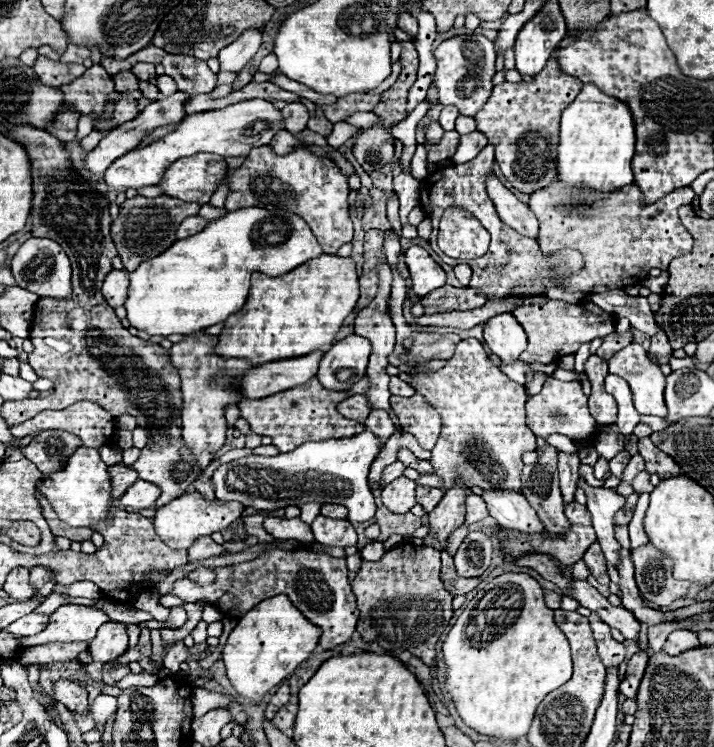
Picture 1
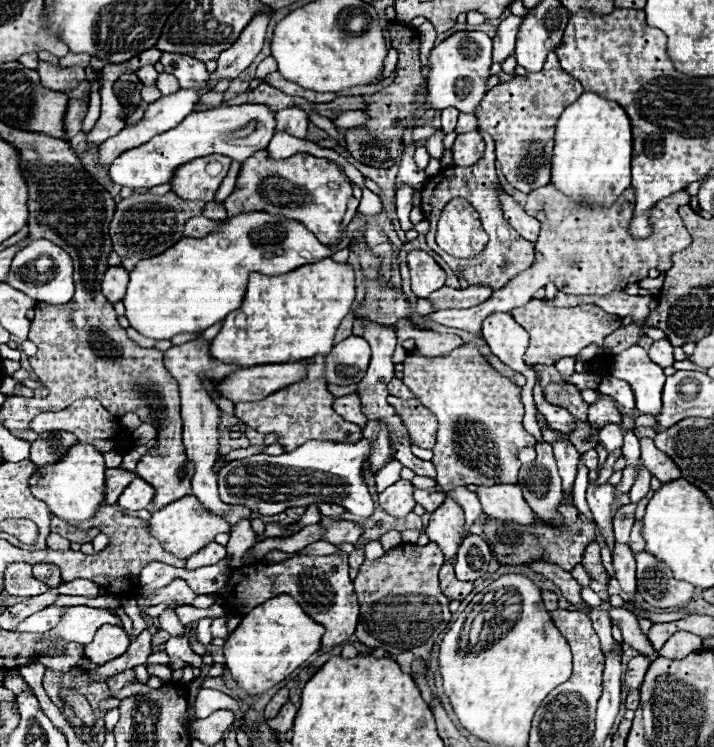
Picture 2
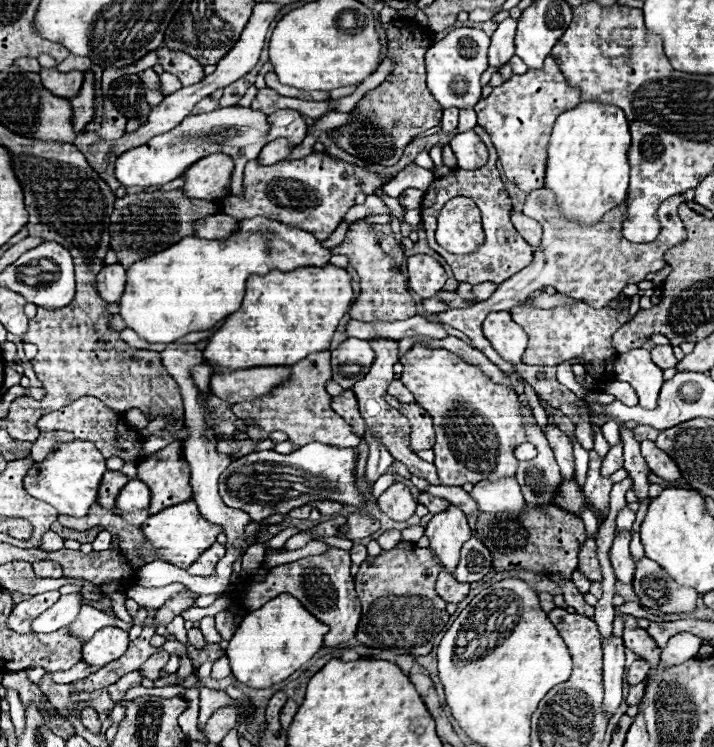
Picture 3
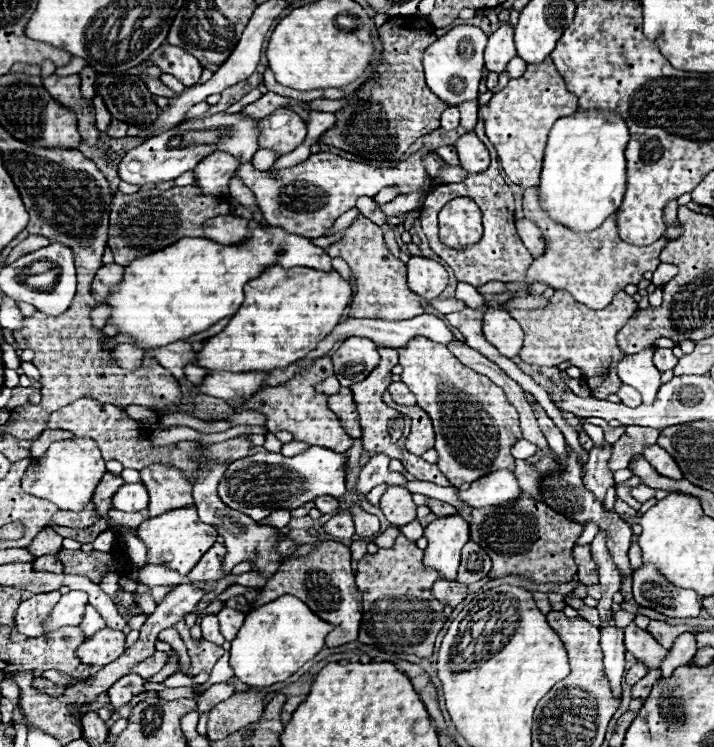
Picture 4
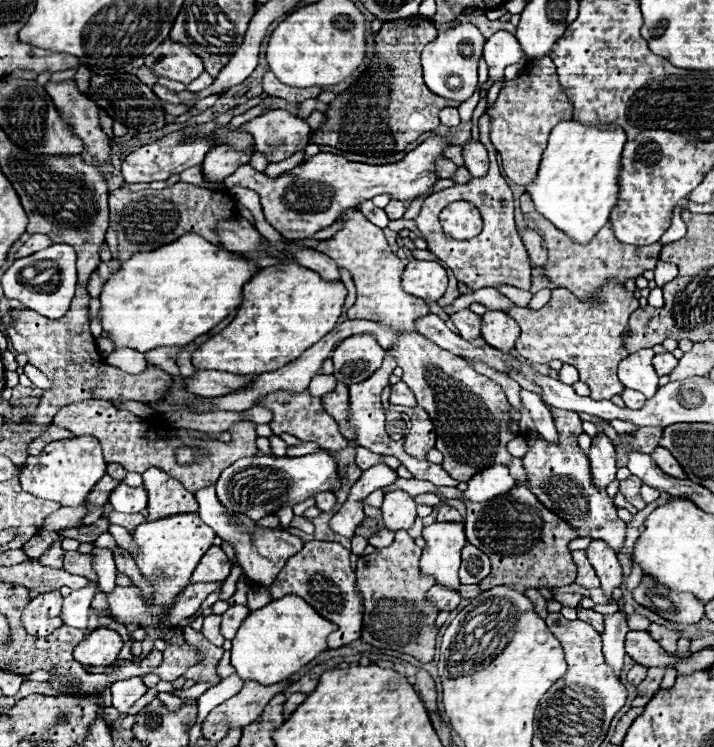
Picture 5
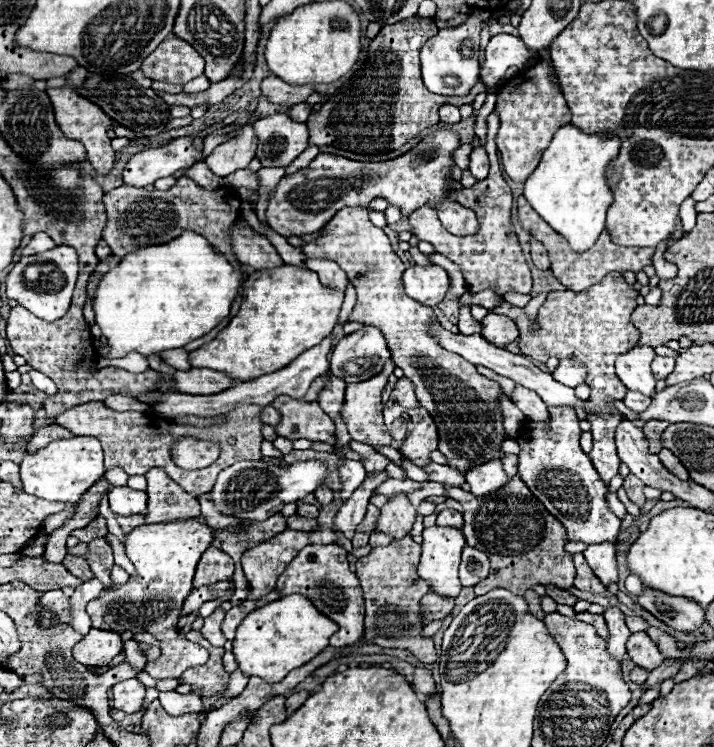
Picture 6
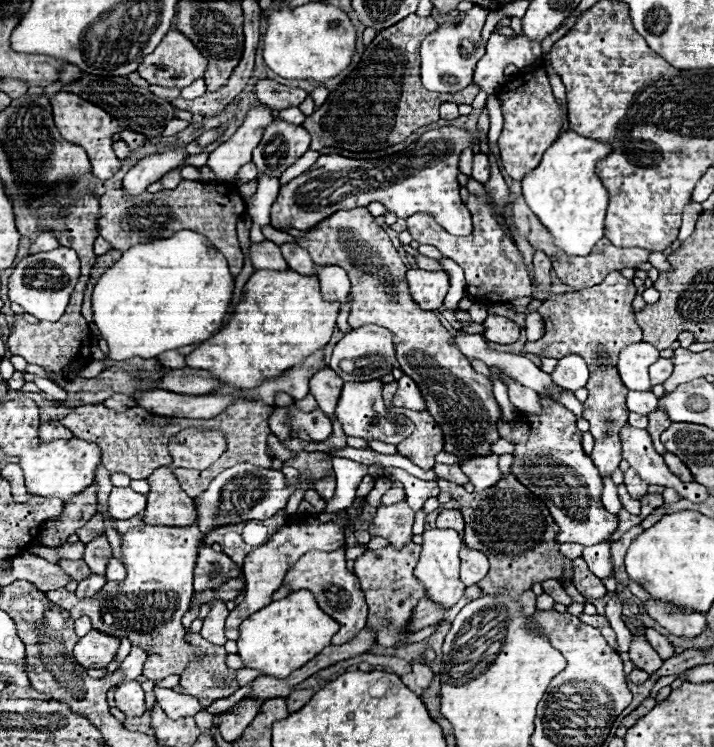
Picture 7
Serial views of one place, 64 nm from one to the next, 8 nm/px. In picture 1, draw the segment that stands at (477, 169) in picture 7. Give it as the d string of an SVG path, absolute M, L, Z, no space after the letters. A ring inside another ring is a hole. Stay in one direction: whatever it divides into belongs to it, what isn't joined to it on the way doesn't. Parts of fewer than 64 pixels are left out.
M478 130L470 132L470 134L464 134L460 136L460 146L458 146L458 152L452 156L452 162L454 164L464 164L464 162L470 162L472 158L476 158L480 154L480 150L488 144L486 136Z

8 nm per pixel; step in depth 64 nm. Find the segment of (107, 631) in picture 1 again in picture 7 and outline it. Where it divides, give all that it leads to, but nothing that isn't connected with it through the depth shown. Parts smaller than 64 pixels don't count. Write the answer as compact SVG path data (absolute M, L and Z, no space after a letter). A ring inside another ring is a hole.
M92 630L74 646L74 658L84 668L106 668L114 660L118 648L118 638Z

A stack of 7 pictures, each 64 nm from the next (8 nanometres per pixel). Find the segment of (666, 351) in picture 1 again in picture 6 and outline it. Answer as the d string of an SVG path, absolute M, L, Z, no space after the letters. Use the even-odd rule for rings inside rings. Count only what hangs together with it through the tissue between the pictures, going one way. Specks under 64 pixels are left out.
M656 356L654 362L652 362L652 372L658 380L662 380L672 372L674 364L676 364L676 360L672 356Z

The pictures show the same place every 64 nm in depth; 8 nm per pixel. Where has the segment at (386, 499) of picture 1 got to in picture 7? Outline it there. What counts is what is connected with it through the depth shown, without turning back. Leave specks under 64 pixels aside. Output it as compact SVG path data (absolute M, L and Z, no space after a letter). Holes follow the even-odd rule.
M406 500L396 502L392 506L378 506L376 518L370 524L368 532L372 536L386 538L394 548L402 548L412 538L414 510Z

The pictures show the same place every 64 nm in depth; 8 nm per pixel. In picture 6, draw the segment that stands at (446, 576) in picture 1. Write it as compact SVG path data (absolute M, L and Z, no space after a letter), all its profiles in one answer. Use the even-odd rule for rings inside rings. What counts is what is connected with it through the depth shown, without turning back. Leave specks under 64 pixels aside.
M428 592L424 598L422 598L422 610L424 610L424 620L426 622L432 622L432 620L438 620L438 618L444 618L452 612L452 608L456 606L456 600L454 598L444 598L436 592Z

